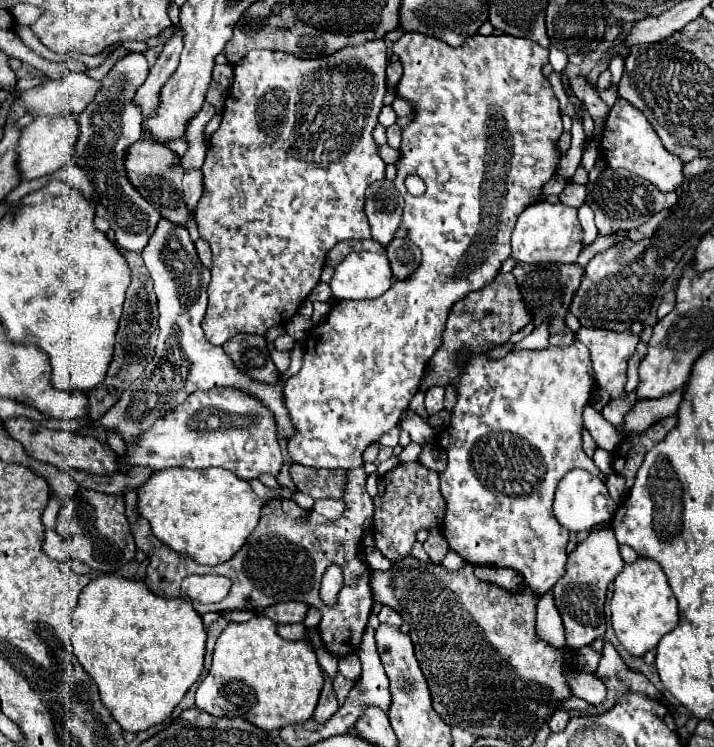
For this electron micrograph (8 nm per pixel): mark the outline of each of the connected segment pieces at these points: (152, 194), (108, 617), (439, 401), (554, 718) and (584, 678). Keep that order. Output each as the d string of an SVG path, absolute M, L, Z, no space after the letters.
M139 139L137 143L129 145L129 149L127 149L125 171L127 171L129 183L141 195L145 195L145 199L149 199L149 203L157 211L161 211L161 215L165 219L169 219L171 223L177 223L177 225L187 225L187 221L193 219L193 215L189 215L189 211L185 211L185 203L181 203L181 195L177 193L177 187L181 187L183 171L179 167L179 157L171 149L157 145L151 139Z
M117 575L93 579L79 595L79 605L71 615L73 653L99 687L101 701L113 713L123 731L145 731L163 723L179 705L187 689L199 679L205 665L205 639L201 615L185 599L157 597L143 581Z
M431 387L425 393L425 407L427 407L429 415L443 409L443 395L445 395L445 387Z
M555 709L549 719L549 727L551 727L551 731L563 731L567 721L569 721L569 713L565 709Z
M569 671L569 675L565 675L567 685L573 693L573 697L585 699L587 703L601 703L605 699L605 685L601 679L593 681L593 675L589 673L581 673L581 671Z

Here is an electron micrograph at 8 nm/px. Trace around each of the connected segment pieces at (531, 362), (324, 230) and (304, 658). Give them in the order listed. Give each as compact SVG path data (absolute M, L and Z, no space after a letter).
M575 341L569 347L549 347L543 351L511 351L509 355L505 355L503 359L491 359L489 353L479 353L475 355L467 367L463 369L463 375L459 375L457 379L453 379L451 383L457 391L457 403L451 411L451 423L447 429L443 429L437 437L439 445L445 449L447 453L447 469L443 473L439 473L439 481L441 481L441 495L445 499L445 507L447 513L443 517L441 523L441 531L449 541L451 551L459 553L467 563L471 565L495 565L495 567L509 567L519 571L527 585L533 589L533 593L543 595L547 593L563 575L565 575L565 563L567 563L567 541L569 541L569 531L559 525L559 521L553 515L553 493L555 487L559 483L559 479L571 471L571 469L587 469L593 475L597 475L599 479L605 481L605 475L599 473L599 469L581 449L581 429L583 429L583 407L589 401L591 389L595 385L593 379L593 369L591 369L591 359L589 359L589 351L583 343Z
M383 39L367 41L357 47L343 47L329 57L323 59L299 59L281 51L249 51L239 63L235 63L235 83L229 89L229 97L223 109L223 121L217 133L211 137L211 145L207 149L207 159L203 165L203 195L197 207L195 221L199 225L199 235L209 241L213 251L213 267L211 267L211 283L207 287L209 305L203 319L205 337L213 345L223 345L235 333L257 333L265 335L269 327L287 323L309 295L309 291L319 283L321 269L325 265L327 251L343 241L343 239L369 239L369 223L365 219L363 201L365 189L385 177L385 163L377 155L377 143L371 137L373 127L377 125L377 115L383 107L385 95L385 67L387 67L387 45Z
M253 617L247 623L229 623L219 635L209 675L199 685L195 703L201 711L207 711L211 715L215 711L221 711L221 715L223 711L227 711L233 717L241 717L263 731L275 731L289 723L309 721L315 711L321 687L323 673L319 669L315 649L311 647L311 643L281 639L275 631L275 623L269 617Z

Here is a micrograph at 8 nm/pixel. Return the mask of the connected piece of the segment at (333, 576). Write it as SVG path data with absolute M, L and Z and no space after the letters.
M330 565L323 575L320 589L320 597L327 605L334 605L337 601L337 593L341 590L342 580L340 567Z

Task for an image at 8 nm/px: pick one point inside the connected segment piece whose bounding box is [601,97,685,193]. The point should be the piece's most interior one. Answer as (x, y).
(629, 142)

